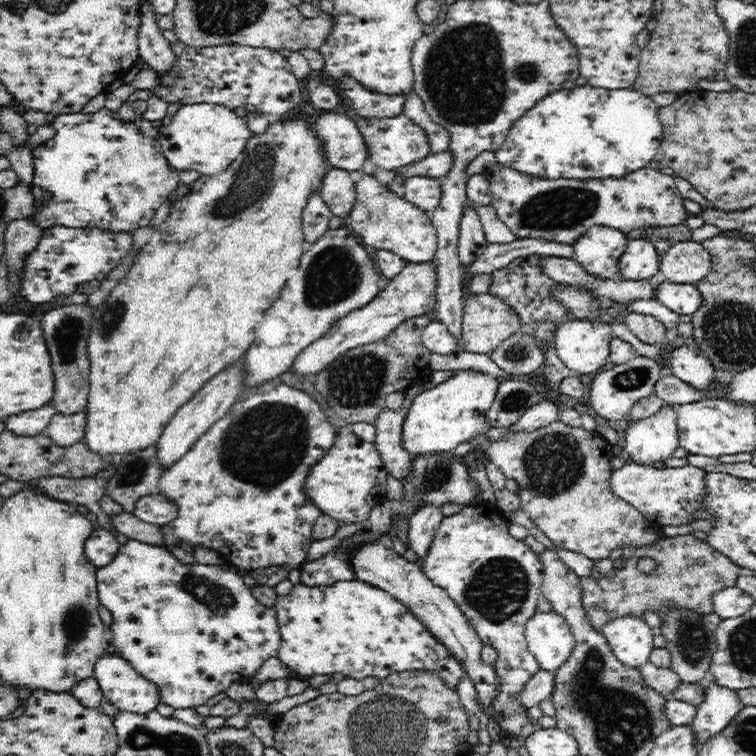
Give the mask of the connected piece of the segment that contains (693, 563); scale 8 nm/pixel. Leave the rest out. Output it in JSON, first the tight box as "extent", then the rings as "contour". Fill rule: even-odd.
{"extent":[581,534,745,631],"contour":[[[692,534],[663,537],[652,545],[636,547],[625,566],[614,568],[608,575],[581,577],[582,607],[588,613],[589,622],[598,631],[612,618],[622,618],[623,615],[643,618],[646,612],[658,614],[670,606],[712,614],[714,607],[711,601],[714,594],[733,587],[743,573],[745,571],[741,566],[714,550],[708,542],[694,538]],[[644,556],[653,558],[657,564],[651,574],[642,573],[637,567],[638,560]]]}

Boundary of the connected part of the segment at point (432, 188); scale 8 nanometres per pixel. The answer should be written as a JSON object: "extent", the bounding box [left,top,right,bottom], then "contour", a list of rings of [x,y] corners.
{"extent":[402,176,442,212],"contour":[[[411,176],[403,180],[402,196],[419,209],[430,212],[438,207],[442,198],[441,179],[426,176]]]}

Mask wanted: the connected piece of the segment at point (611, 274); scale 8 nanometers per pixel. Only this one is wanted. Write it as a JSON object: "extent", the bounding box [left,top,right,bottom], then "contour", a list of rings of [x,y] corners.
{"extent":[573,225,628,279],"contour":[[[594,225],[573,242],[573,260],[596,278],[620,279],[622,276],[620,276],[620,272],[618,272],[618,263],[622,254],[625,252],[626,244],[628,244],[628,242],[627,234],[620,230],[611,229],[610,227],[602,225]]]}

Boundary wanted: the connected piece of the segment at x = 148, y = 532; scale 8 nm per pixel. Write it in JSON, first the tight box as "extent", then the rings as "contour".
{"extent":[110,511,164,546],"contour":[[[120,511],[118,516],[110,517],[112,527],[120,534],[154,546],[163,546],[164,535],[162,528],[144,521],[140,521],[133,513]]]}

